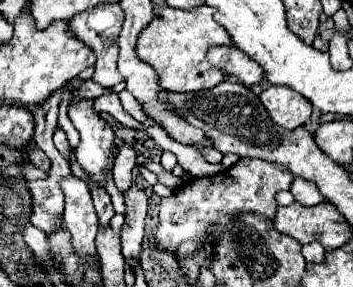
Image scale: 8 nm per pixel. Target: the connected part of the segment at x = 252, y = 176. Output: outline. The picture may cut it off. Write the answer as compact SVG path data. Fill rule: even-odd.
M244 157L230 169L214 175L214 177L202 177L192 179L188 185L182 185L176 189L172 197L166 197L160 201L160 223L156 233L156 243L162 249L168 249L178 255L192 255L200 247L204 247L208 241L204 237L204 231L210 225L216 225L218 231L226 229L228 223L232 223L234 215L240 213L260 213L268 219L276 213L276 199L274 195L282 189L290 189L294 181L294 175L288 167L270 163L258 157Z

